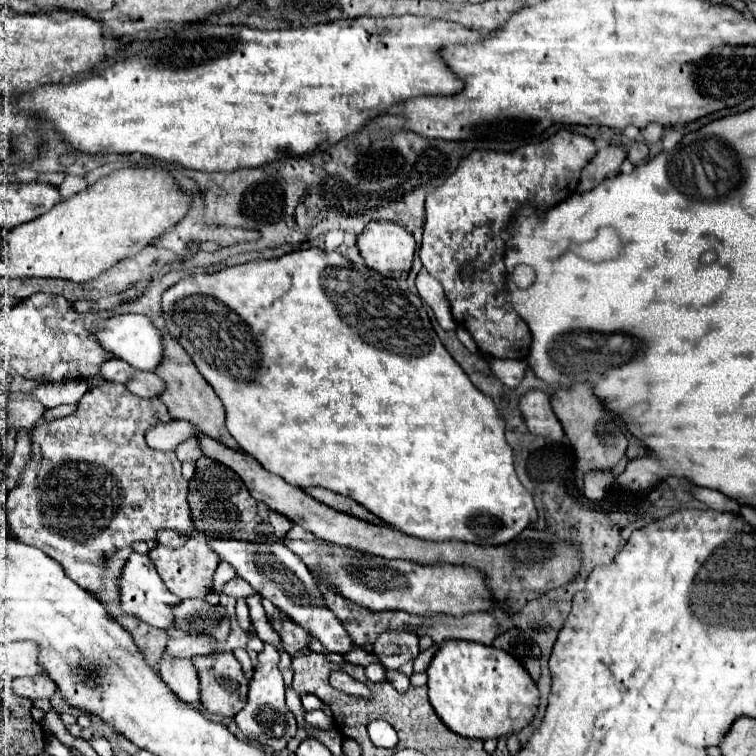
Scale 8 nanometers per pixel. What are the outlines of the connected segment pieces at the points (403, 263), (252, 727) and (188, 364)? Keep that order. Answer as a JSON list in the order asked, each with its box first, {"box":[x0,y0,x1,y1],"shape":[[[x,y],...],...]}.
[{"box":[356,221,416,279],"shape":[[[370,221],[358,235],[356,245],[370,269],[394,279],[408,275],[416,251],[412,233],[398,223],[380,221]]]},{"box":[234,645,296,751],"shape":[[[266,645],[264,651],[258,653],[258,665],[254,667],[254,677],[250,681],[248,703],[234,717],[240,731],[244,733],[244,737],[258,739],[260,745],[264,745],[272,751],[284,749],[296,733],[296,719],[284,703],[284,679],[282,679],[282,673],[278,669],[278,661],[280,661],[280,653],[272,645]]]},{"box":[156,331,240,449],"shape":[[[162,331],[162,337],[164,337],[164,361],[160,361],[160,369],[156,371],[156,375],[160,379],[164,379],[166,389],[164,389],[164,393],[160,393],[160,401],[168,407],[168,411],[174,419],[186,419],[204,435],[208,435],[216,441],[222,441],[224,445],[228,445],[232,449],[240,449],[226,429],[224,407],[222,407],[222,401],[218,399],[218,395],[214,393],[214,389],[198,373],[196,365],[192,363],[190,355],[182,349],[182,345],[174,337],[170,337],[170,333],[166,333],[166,331]]]}]

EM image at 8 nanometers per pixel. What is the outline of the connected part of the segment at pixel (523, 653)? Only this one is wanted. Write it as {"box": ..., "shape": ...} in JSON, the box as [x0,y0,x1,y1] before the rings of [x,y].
{"box":[492,627,540,681],"shape":[[[512,627],[512,629],[504,631],[502,635],[498,635],[496,641],[492,641],[492,647],[506,649],[510,655],[514,655],[526,667],[526,671],[532,675],[532,679],[538,681],[538,677],[540,677],[540,647],[524,631]]]}

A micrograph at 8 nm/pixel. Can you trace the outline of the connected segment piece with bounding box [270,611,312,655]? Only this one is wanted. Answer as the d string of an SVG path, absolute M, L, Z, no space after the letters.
M276 611L270 623L272 623L274 631L280 635L282 645L284 645L288 655L296 655L298 651L308 649L308 643L312 639L312 635L306 629L300 629L300 625L296 625L286 613Z

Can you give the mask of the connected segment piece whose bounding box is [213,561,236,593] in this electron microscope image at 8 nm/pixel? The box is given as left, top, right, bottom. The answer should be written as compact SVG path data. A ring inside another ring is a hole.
M220 561L220 565L216 567L213 575L213 590L216 593L221 592L224 584L227 583L229 579L232 579L232 577L236 577L236 571L234 571L226 561Z

